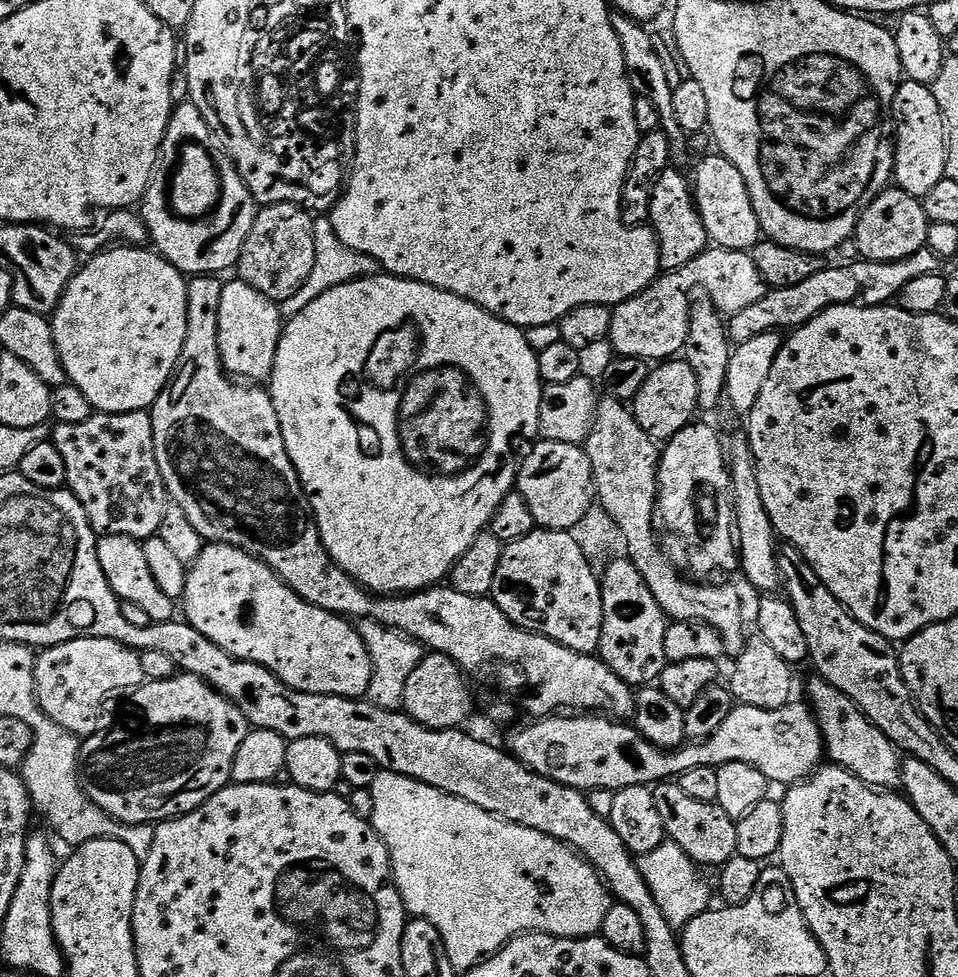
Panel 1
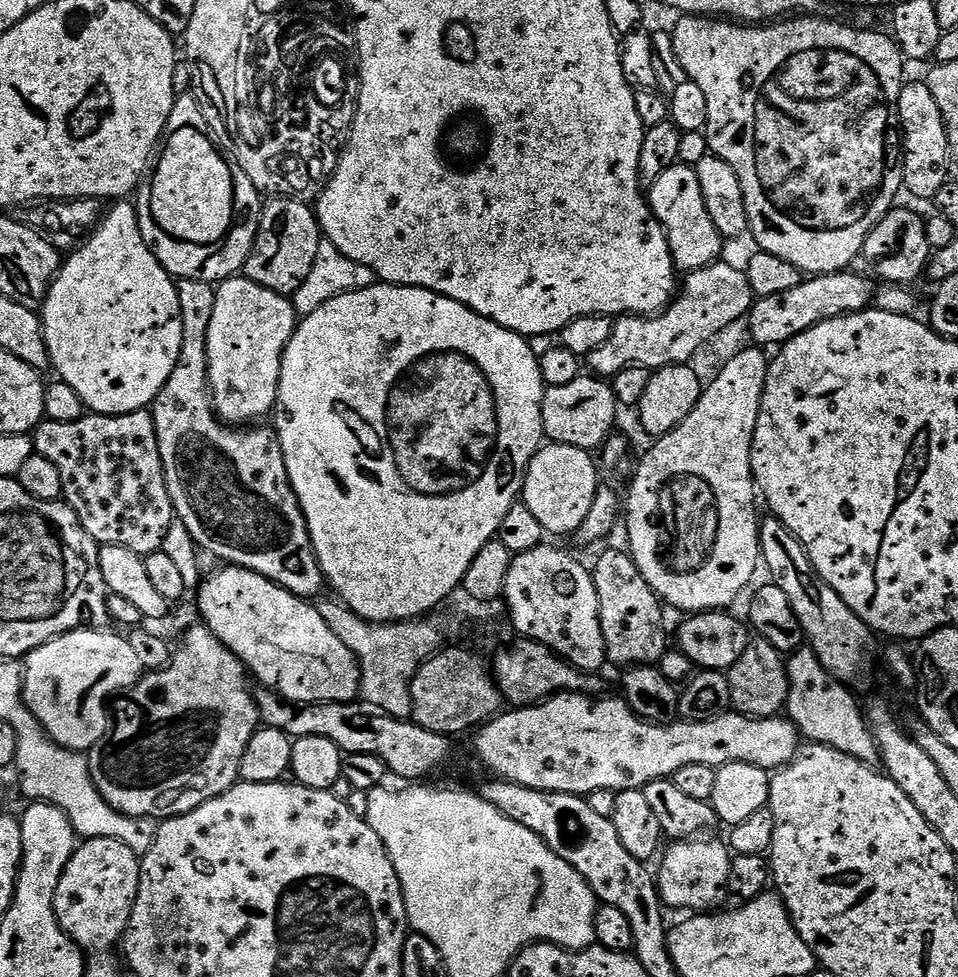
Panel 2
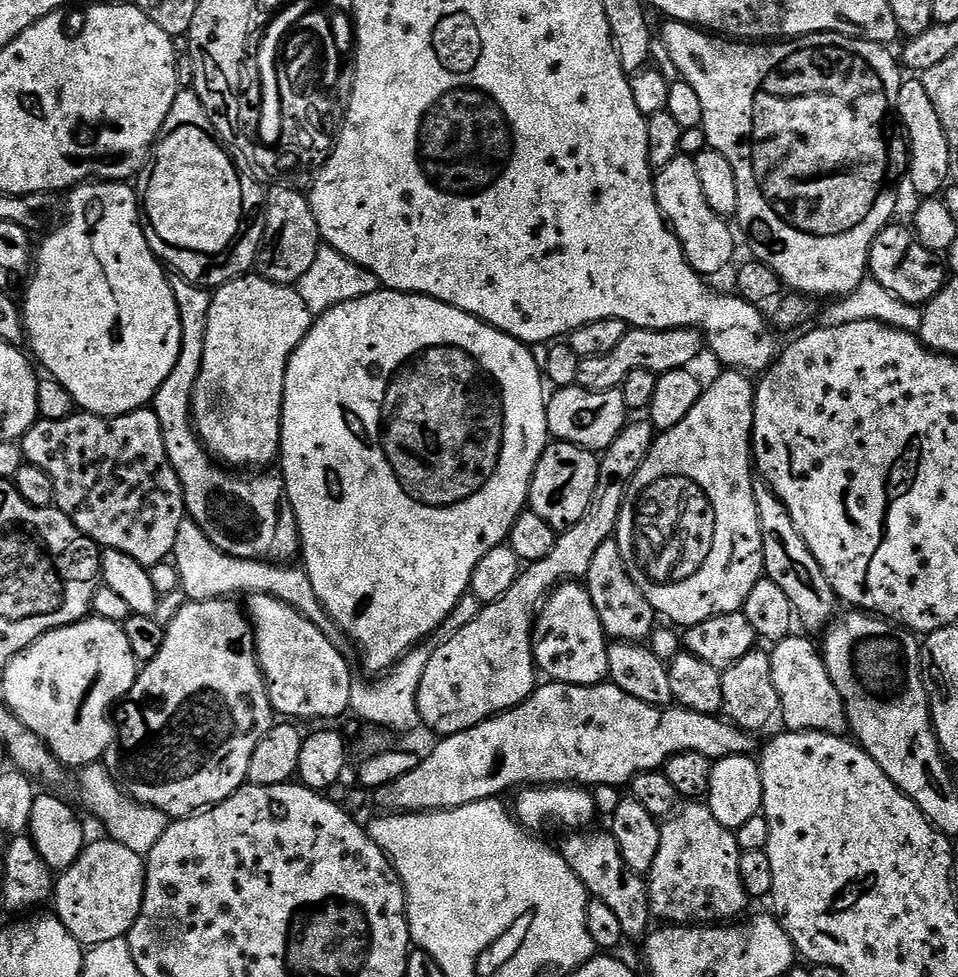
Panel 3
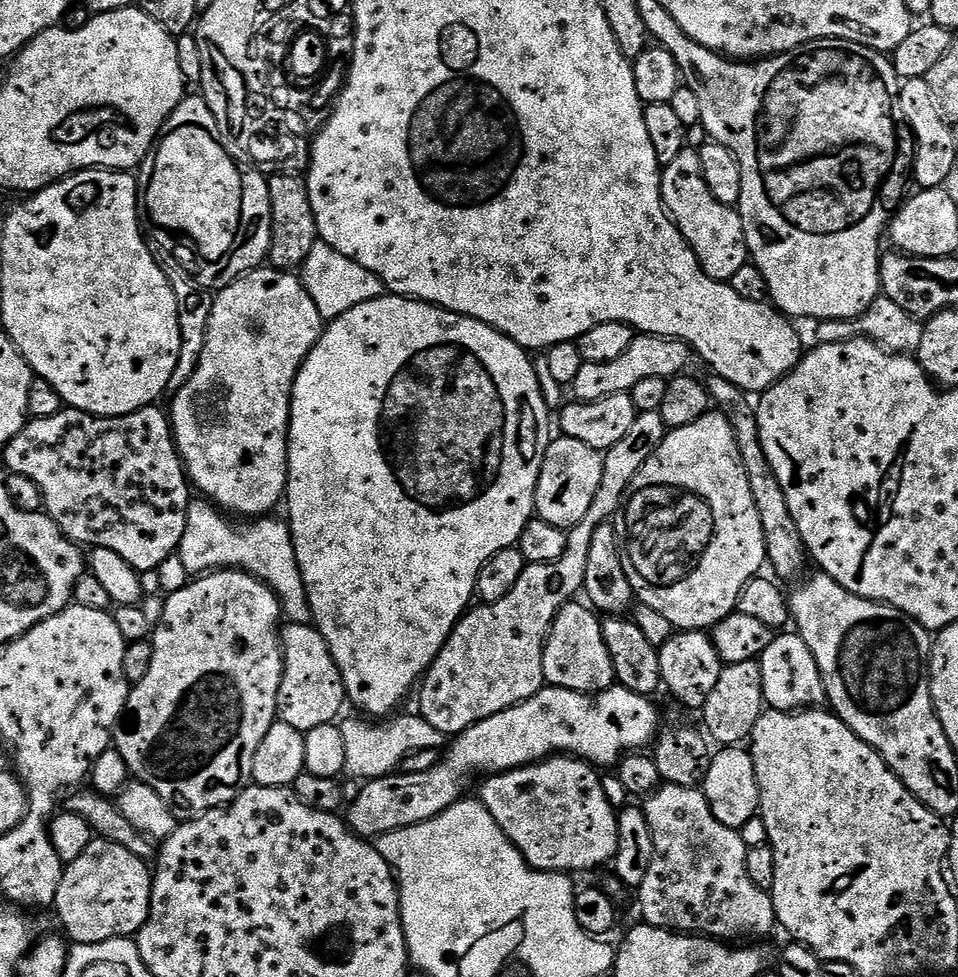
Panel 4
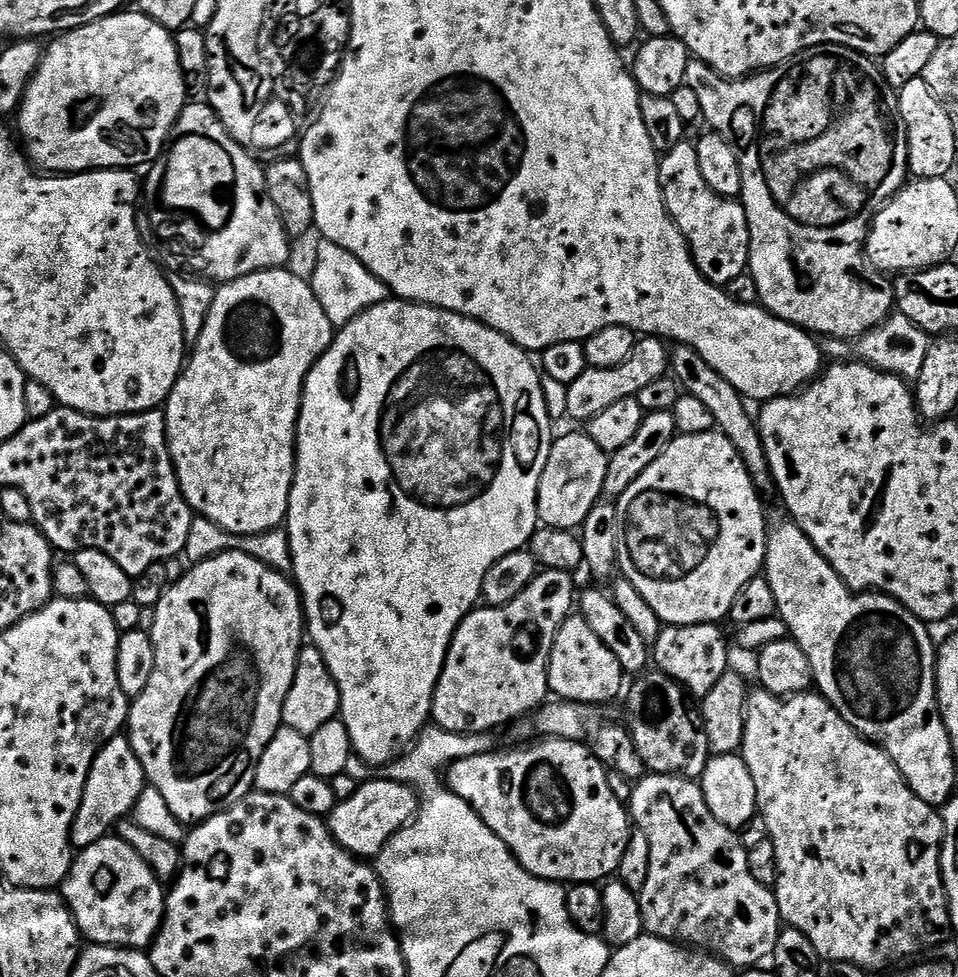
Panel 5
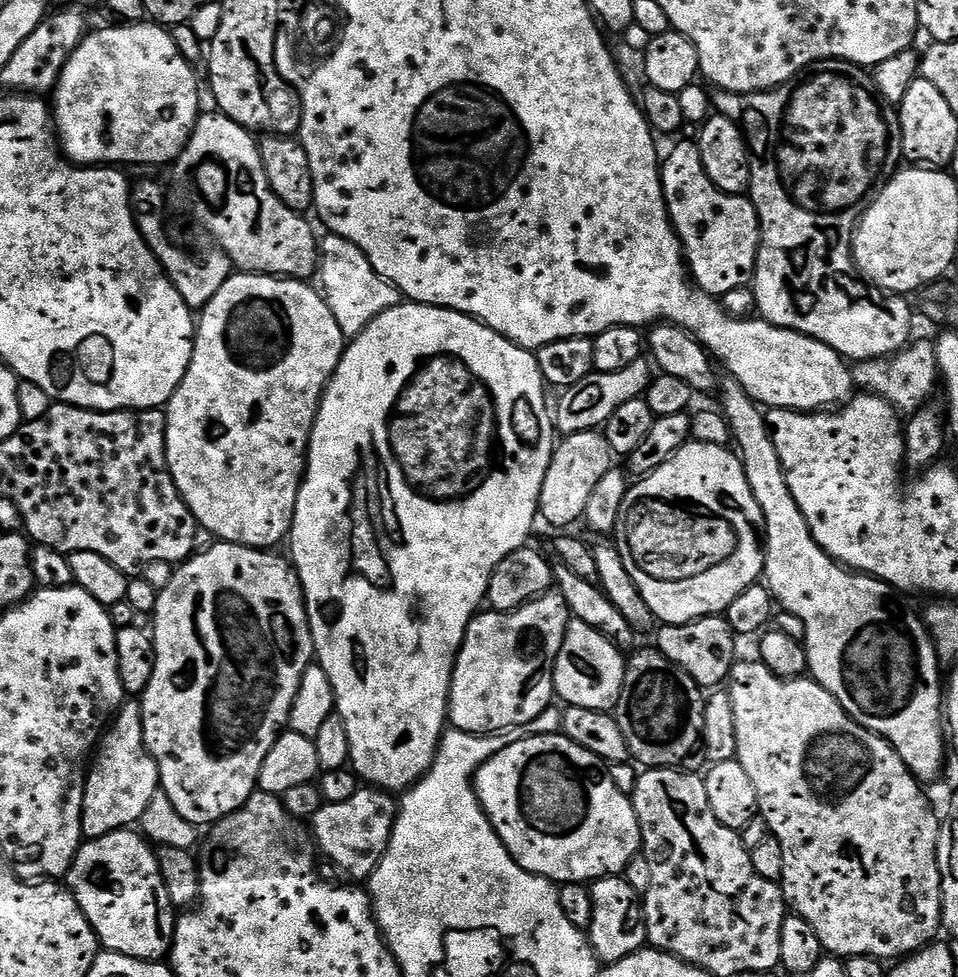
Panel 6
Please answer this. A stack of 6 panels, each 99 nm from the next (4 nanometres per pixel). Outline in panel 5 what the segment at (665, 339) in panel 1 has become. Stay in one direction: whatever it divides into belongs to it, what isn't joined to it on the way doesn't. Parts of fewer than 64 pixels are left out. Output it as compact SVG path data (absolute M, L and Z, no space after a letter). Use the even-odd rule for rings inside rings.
M644 336L637 339L634 350L630 350L630 358L613 368L590 368L585 370L578 382L567 385L564 396L564 408L572 420L587 422L593 420L606 406L614 406L614 402L622 402L622 398L636 396L642 386L655 382L658 378L669 375L670 348L658 336Z

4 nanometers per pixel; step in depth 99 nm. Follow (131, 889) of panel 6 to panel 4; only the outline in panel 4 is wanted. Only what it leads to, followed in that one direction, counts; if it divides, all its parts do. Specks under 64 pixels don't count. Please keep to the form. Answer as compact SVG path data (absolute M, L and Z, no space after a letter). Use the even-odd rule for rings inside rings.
M93 839L86 850L82 850L82 854L78 854L78 858L74 858L65 867L64 877L58 886L54 911L60 915L60 920L68 931L67 939L77 945L101 944L107 940L135 937L150 914L152 877L149 865L126 850L126 846L118 846L113 840Z

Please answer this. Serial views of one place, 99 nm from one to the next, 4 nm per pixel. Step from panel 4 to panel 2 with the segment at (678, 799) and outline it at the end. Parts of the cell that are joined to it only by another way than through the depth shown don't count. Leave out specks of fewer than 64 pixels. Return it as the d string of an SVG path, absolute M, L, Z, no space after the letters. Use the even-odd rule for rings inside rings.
M716 834L692 836L689 840L669 843L663 849L659 857L660 872L657 871L655 877L656 889L660 892L665 909L681 908L684 914L712 914L723 905L720 903L724 899L729 899L728 883L733 853L721 837L719 840L712 835Z

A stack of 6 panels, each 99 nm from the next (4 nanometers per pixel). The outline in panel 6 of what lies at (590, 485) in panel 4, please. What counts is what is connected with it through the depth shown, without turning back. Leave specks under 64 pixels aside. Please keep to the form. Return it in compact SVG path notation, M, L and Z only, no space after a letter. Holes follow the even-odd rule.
M603 431L576 432L573 436L564 436L553 447L550 466L546 470L546 482L542 482L539 515L544 516L553 524L556 530L564 530L567 524L579 521L586 510L586 501L594 486L614 466L612 447L604 437Z

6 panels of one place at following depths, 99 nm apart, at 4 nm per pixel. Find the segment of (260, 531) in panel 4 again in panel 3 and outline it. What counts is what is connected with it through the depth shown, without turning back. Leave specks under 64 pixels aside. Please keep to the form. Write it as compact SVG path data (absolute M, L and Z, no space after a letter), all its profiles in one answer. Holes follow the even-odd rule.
M187 518L178 526L178 538L174 542L171 559L180 575L180 592L188 595L185 597L189 601L211 600L214 594L266 592L286 602L286 606L298 610L298 614L314 622L314 626L318 626L318 630L322 630L322 634L326 634L326 638L330 638L330 642L336 648L344 650L349 647L350 641L344 635L344 631L334 622L334 618L330 618L330 614L326 614L322 602L318 602L318 594L314 594L314 586L310 586L310 578L303 567L228 556L222 550L218 550L218 546L214 546L210 538L206 538L206 534L194 521Z

